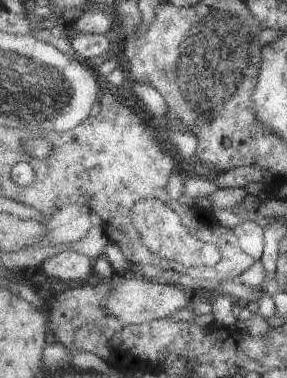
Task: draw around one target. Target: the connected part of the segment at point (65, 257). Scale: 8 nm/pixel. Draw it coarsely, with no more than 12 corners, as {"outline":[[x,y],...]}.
{"outline":[[67,250],[43,263],[45,278],[86,281],[95,259]]}

